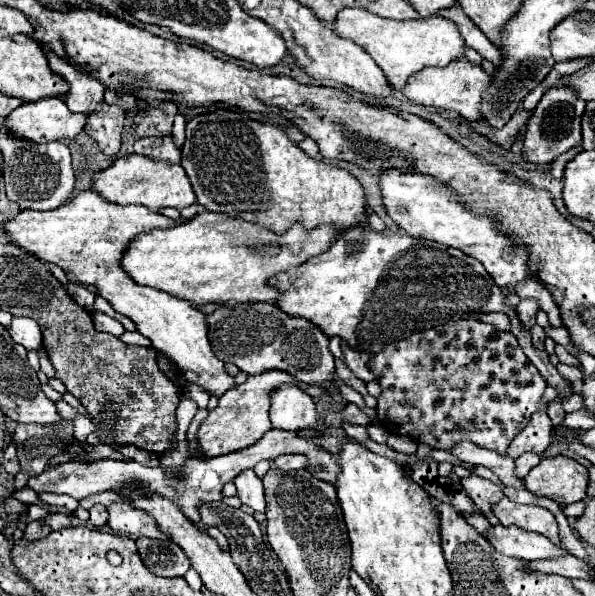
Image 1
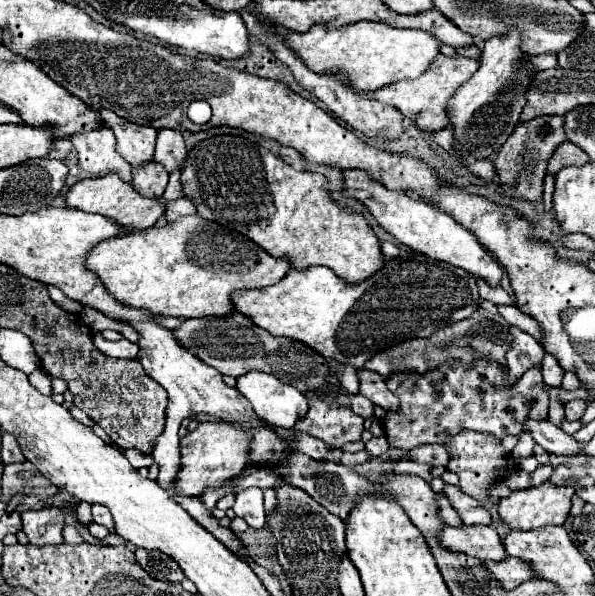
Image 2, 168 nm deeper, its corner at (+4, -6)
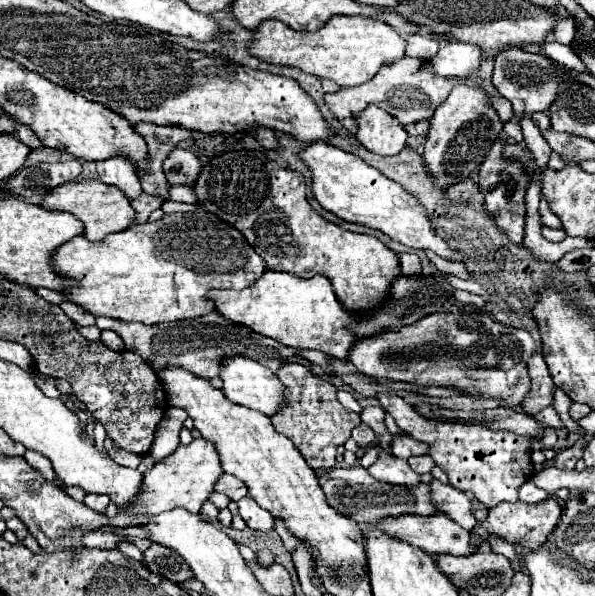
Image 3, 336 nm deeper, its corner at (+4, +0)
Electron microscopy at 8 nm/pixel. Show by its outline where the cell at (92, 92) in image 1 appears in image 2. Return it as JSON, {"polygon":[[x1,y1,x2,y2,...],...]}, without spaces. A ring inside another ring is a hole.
{"polygon":[[100,124,92,132,72,134,70,142,78,152,80,168,84,168,86,172,116,172,126,182,132,180,130,164,116,152,116,138,106,124]]}

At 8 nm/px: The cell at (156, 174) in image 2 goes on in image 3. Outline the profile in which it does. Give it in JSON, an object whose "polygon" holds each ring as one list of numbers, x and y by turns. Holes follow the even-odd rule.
{"polygon":[[142,192,142,196,136,198,136,200,132,200,130,204,132,204,134,212,136,212,134,224,144,224,144,222,148,220,150,212,152,212,152,210,158,210,158,208,162,206,162,200,160,200,158,196,146,196,146,194]]}

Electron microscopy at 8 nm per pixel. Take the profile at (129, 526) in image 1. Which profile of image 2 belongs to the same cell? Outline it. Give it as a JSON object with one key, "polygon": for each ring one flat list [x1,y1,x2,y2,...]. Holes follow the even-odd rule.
{"polygon":[[94,504,92,506,92,520,98,522,98,524,102,524,102,526,106,526,110,532,116,532,114,530,114,522,112,522,112,514,110,514,108,508,104,508,100,504]]}

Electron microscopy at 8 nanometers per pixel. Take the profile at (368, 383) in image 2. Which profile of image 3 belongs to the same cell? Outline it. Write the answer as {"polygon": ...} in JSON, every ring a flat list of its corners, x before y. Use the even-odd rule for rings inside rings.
{"polygon":[[378,396,382,408,396,420,398,428,410,434,412,438,430,446,428,456,440,466,448,482,462,490,470,492,476,500,480,500,486,508,492,508,500,502,518,502,520,486,530,480,534,474,534,466,530,460,534,436,518,436,510,432,492,432,482,426,468,424,450,424,450,422,434,422,420,416,406,400,400,396]]}

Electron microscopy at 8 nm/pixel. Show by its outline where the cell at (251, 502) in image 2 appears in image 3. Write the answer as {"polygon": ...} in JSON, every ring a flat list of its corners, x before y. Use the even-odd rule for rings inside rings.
{"polygon":[[250,496,242,498,238,502,238,508,240,508,240,516,244,518,246,526,252,528,252,530,260,530,260,532,270,532,274,530,274,516,260,508,258,504,254,504,254,500]]}

